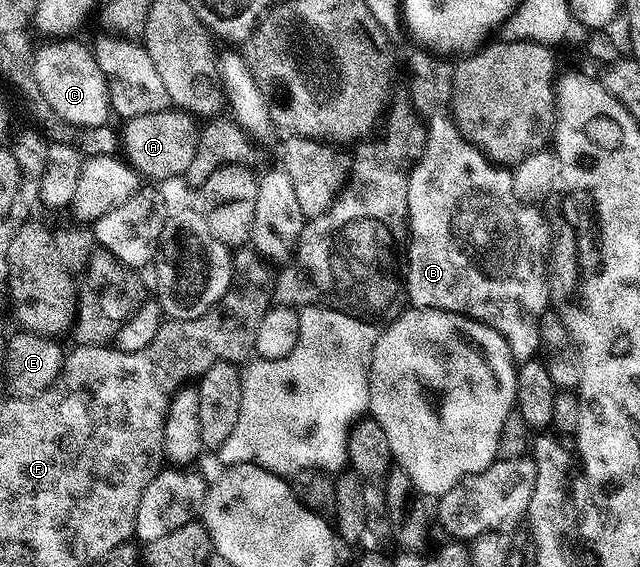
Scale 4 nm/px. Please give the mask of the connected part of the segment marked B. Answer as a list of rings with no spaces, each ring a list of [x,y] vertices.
[[[435,112],[428,117],[425,130],[425,145],[423,154],[413,165],[413,172],[409,176],[407,186],[407,210],[409,223],[407,225],[407,251],[403,256],[403,279],[408,303],[414,308],[438,308],[444,312],[454,312],[460,316],[469,316],[472,320],[483,322],[494,328],[507,342],[514,361],[534,359],[541,351],[539,338],[539,318],[547,311],[551,304],[549,294],[550,277],[545,277],[545,260],[551,256],[551,232],[549,224],[541,217],[541,208],[532,204],[525,204],[515,194],[513,189],[513,173],[508,167],[494,164],[484,152],[480,152],[458,129],[452,115],[445,112]]]

